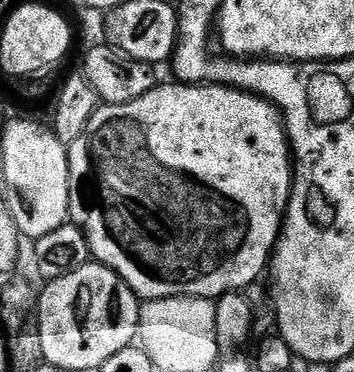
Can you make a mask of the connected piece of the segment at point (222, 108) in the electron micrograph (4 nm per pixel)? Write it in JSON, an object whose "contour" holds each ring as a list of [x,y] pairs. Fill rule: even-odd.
{"contour":[[[174,83],[175,85],[156,84],[155,88],[150,89],[145,95],[141,95],[141,99],[137,99],[133,103],[125,103],[124,105],[103,105],[96,109],[91,126],[83,132],[81,139],[77,139],[69,146],[67,154],[67,162],[69,163],[69,214],[70,220],[78,225],[84,233],[87,234],[87,241],[91,244],[92,258],[98,264],[109,267],[114,273],[127,284],[140,302],[160,301],[161,299],[169,299],[170,297],[206,297],[208,299],[218,299],[227,293],[237,293],[247,291],[247,288],[258,279],[263,273],[263,268],[268,268],[269,262],[272,260],[273,254],[277,248],[277,242],[281,236],[281,230],[285,220],[287,204],[291,202],[291,187],[293,184],[293,154],[291,151],[291,142],[287,139],[287,131],[284,122],[281,120],[281,114],[274,105],[265,97],[258,96],[254,93],[245,93],[238,89],[230,88],[226,85],[218,83]],[[123,253],[128,253],[133,260],[139,265],[123,265]]]}

